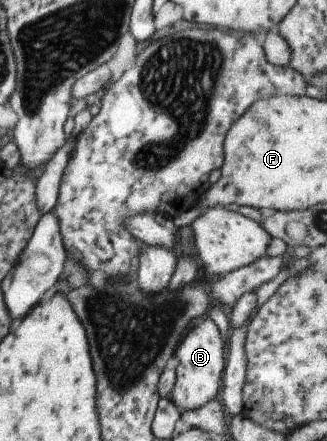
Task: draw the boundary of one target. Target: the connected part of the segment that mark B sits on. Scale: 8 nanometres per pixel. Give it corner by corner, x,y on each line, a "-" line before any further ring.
205,316
198,325
192,325
190,331
186,333
186,337
178,343
174,357
179,359
179,363
176,367
176,381
170,398
181,413
194,411
194,409
206,405
220,393
222,389
221,380
226,365
224,346
220,330
208,316

